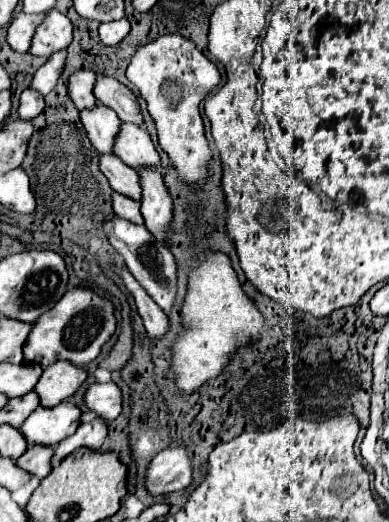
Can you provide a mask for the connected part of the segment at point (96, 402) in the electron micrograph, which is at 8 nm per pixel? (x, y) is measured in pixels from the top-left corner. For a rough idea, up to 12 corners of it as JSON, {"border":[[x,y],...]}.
{"border":[[112,381],[90,385],[84,403],[106,423],[122,411]]}

